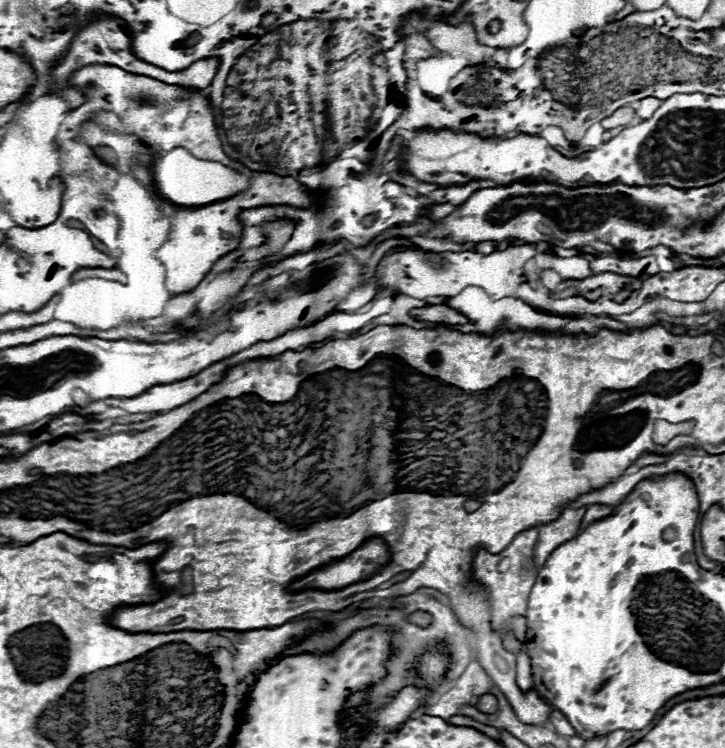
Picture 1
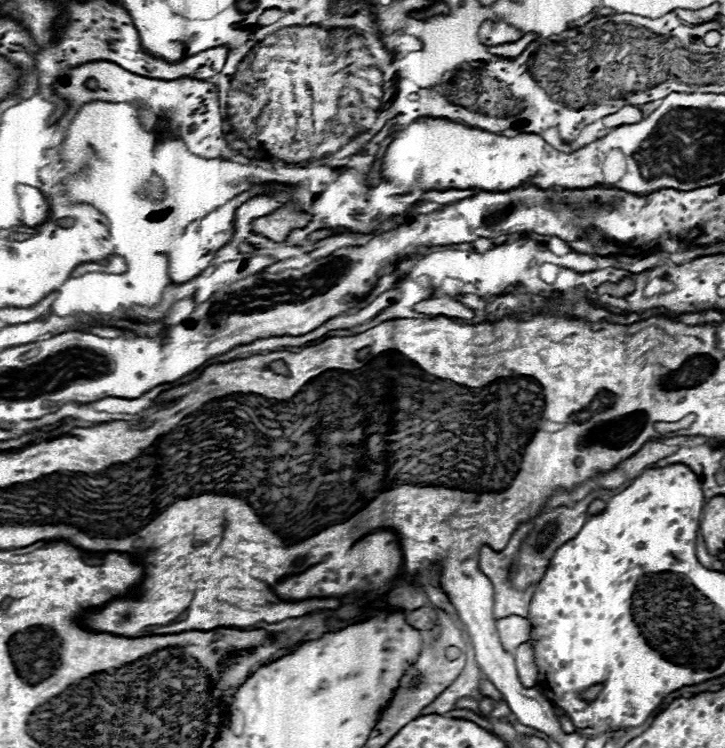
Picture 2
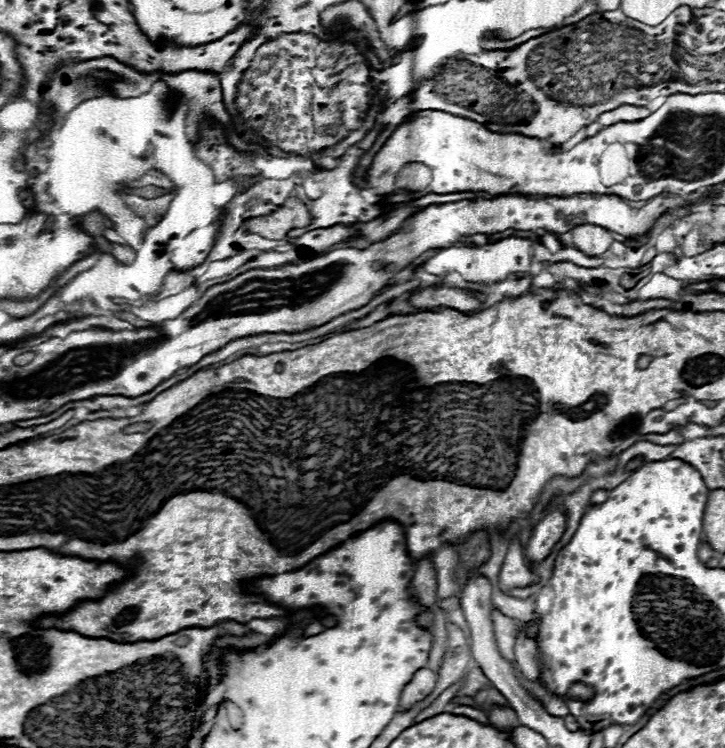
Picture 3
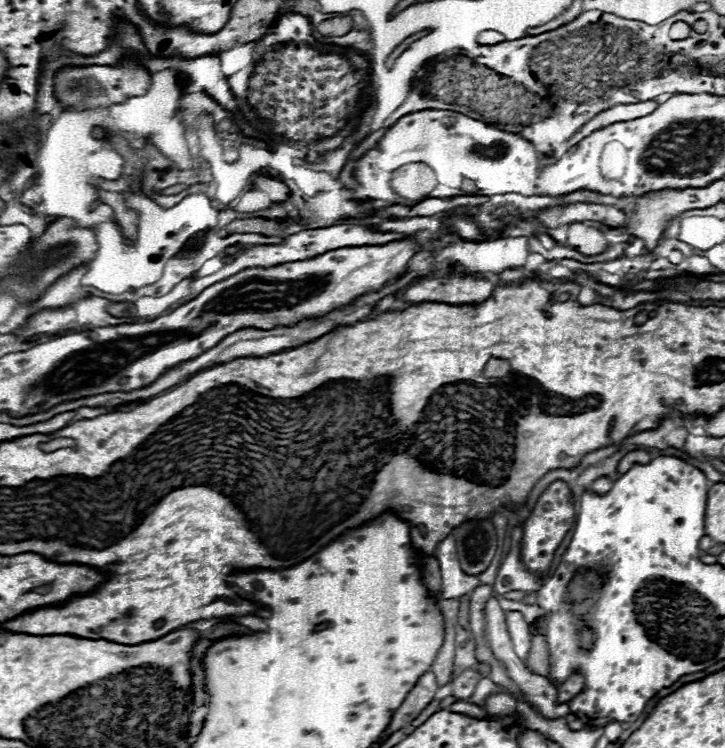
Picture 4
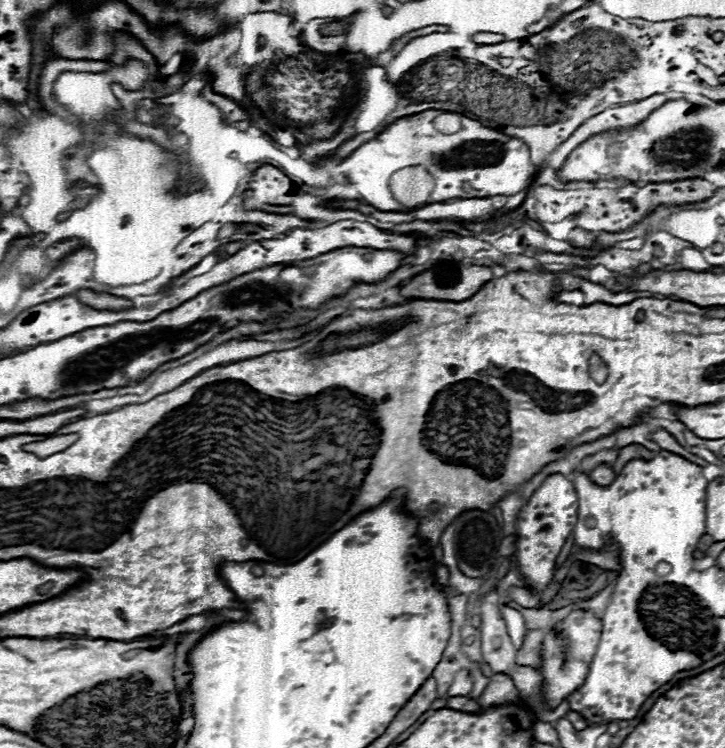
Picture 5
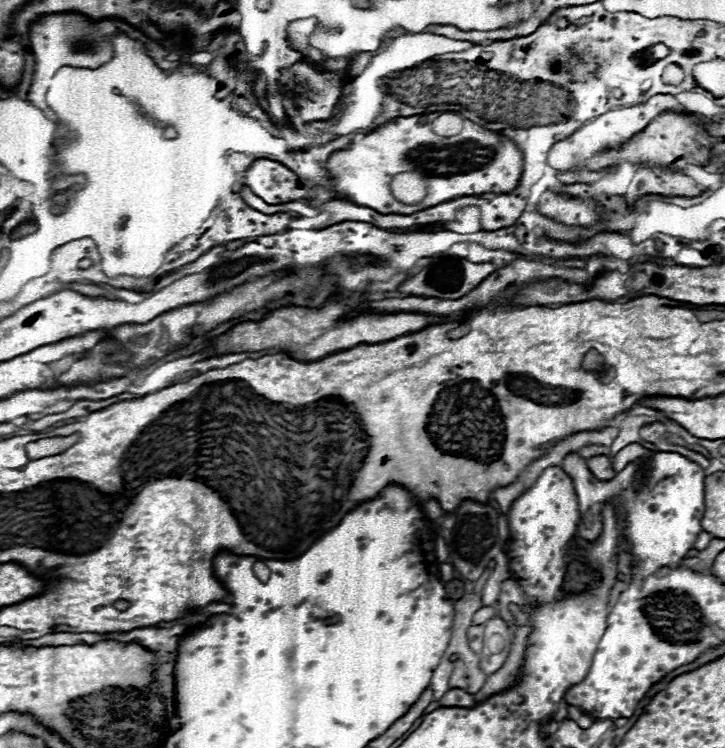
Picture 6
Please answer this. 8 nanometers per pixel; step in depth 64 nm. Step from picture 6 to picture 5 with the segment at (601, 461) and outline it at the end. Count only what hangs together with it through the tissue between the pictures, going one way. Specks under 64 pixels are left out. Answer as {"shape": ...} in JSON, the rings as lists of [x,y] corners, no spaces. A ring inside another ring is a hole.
{"shape":[[[598,466],[592,474],[590,474],[590,480],[594,482],[594,484],[598,484],[598,486],[610,486],[612,482],[614,482],[614,472],[612,472],[612,468],[608,468],[608,466]]]}

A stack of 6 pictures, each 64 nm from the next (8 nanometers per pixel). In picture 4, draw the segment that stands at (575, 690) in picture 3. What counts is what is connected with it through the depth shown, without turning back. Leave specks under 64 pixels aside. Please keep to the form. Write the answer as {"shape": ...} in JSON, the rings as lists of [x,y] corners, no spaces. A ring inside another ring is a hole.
{"shape":[[[580,674],[570,676],[560,688],[558,688],[558,700],[560,702],[570,702],[576,694],[580,694],[584,690],[584,678]]]}

